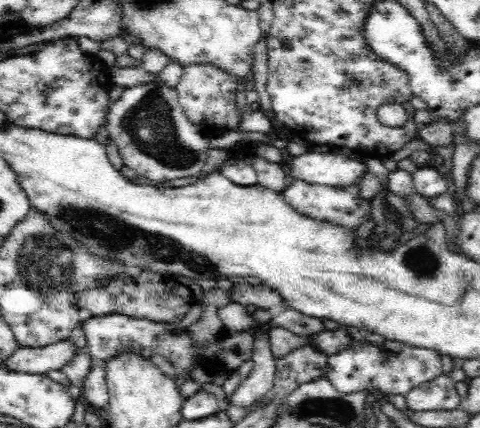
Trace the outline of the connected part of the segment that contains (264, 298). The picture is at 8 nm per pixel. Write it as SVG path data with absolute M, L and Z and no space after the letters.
M245 283L236 284L229 298L246 308L250 307L250 310L264 309L269 311L275 307L282 306L282 302L285 302L284 298L272 288Z

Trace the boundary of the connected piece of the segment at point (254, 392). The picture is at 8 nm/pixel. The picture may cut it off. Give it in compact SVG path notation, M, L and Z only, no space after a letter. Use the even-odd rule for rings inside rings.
M267 334L258 336L251 359L253 365L250 374L243 384L238 386L231 401L236 405L244 406L261 400L272 391L275 384L274 353L267 341Z

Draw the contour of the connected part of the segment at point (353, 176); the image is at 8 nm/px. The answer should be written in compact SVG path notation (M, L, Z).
M311 148L301 155L292 156L286 166L294 180L322 186L358 183L361 175L367 171L356 159L318 148Z

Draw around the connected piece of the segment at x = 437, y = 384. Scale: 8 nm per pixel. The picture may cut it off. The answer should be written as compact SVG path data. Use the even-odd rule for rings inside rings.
M446 375L434 378L431 382L424 382L405 397L409 410L414 410L415 412L451 411L460 407L460 400L462 400L457 392L457 376L448 377Z

